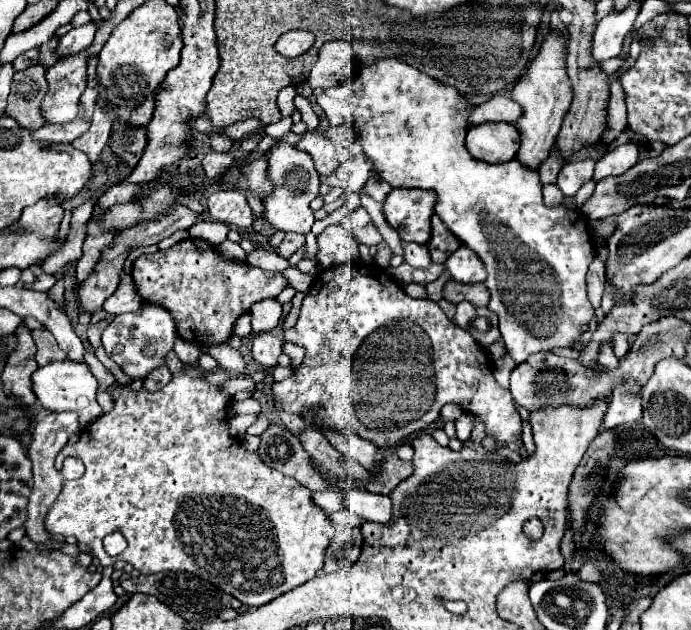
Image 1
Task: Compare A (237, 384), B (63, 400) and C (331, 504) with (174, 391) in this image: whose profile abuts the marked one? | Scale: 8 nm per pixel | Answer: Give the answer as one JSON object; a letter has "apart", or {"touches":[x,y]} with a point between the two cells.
{"A":{"touches":[223,392]},"B":{"touches":[92,421]},"C":{"touches":[317,505]}}

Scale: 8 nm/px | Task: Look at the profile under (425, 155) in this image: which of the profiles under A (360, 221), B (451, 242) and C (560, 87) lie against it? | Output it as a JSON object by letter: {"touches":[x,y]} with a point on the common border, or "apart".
{"A":"apart","B":{"touches":[448,229]},"C":{"touches":[524,165]}}

